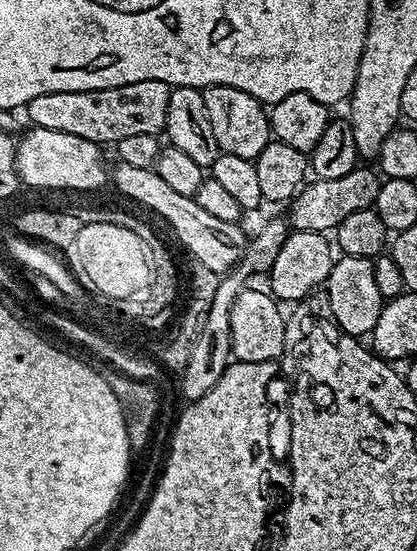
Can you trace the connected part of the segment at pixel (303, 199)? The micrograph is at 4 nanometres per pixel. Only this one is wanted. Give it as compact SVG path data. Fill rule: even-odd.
M369 166L355 167L351 174L343 174L343 178L314 179L306 183L288 205L288 208L290 207L289 216L287 215L288 227L295 232L332 233L339 226L339 222L355 214L355 210L372 208L376 205L381 181L382 177Z

